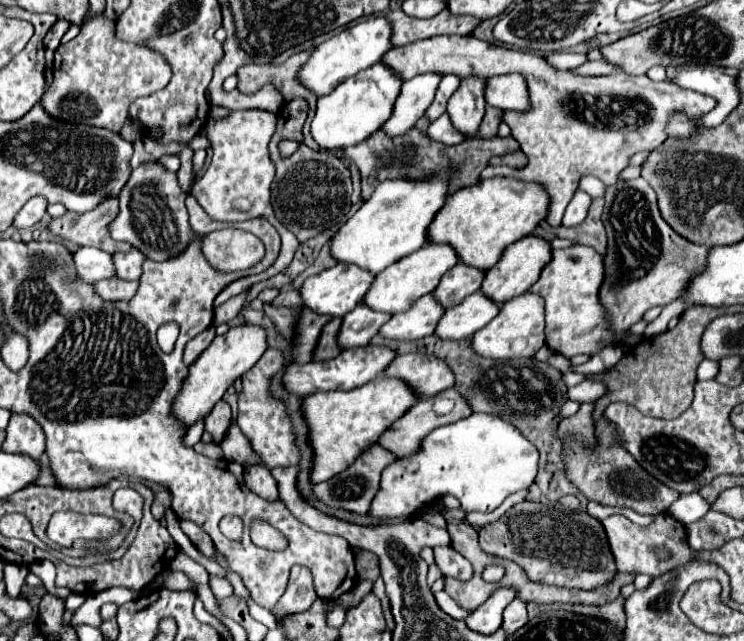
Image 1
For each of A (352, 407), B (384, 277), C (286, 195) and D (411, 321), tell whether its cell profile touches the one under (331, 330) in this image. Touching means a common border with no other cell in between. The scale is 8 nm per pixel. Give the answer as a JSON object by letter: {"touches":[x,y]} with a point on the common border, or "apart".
{"A":"apart","B":"apart","C":"apart","D":"apart"}

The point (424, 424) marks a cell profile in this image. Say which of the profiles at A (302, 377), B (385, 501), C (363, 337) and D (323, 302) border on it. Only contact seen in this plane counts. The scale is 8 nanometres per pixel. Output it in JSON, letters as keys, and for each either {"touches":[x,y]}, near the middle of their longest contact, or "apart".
{"A":"apart","B":{"touches":[431,432]},"C":"apart","D":"apart"}

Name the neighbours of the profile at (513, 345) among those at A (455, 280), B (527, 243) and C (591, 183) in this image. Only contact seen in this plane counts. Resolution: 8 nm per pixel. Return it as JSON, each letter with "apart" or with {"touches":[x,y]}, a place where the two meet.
{"A":"apart","B":{"touches":[514,296]},"C":"apart"}

